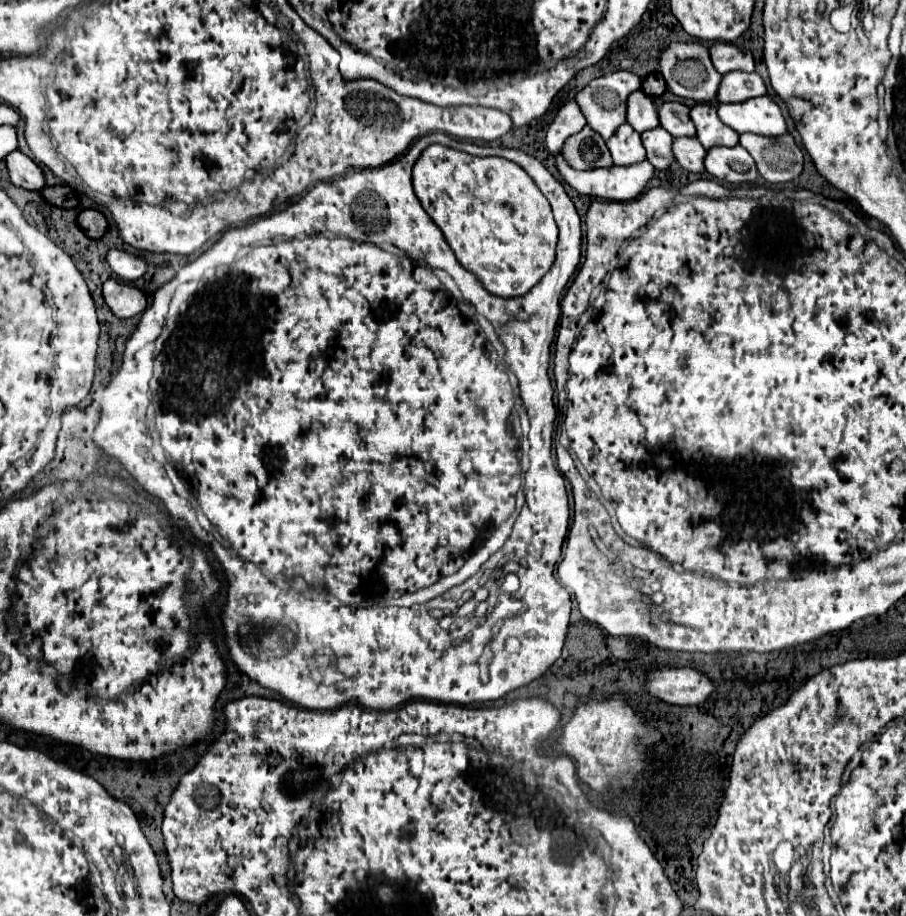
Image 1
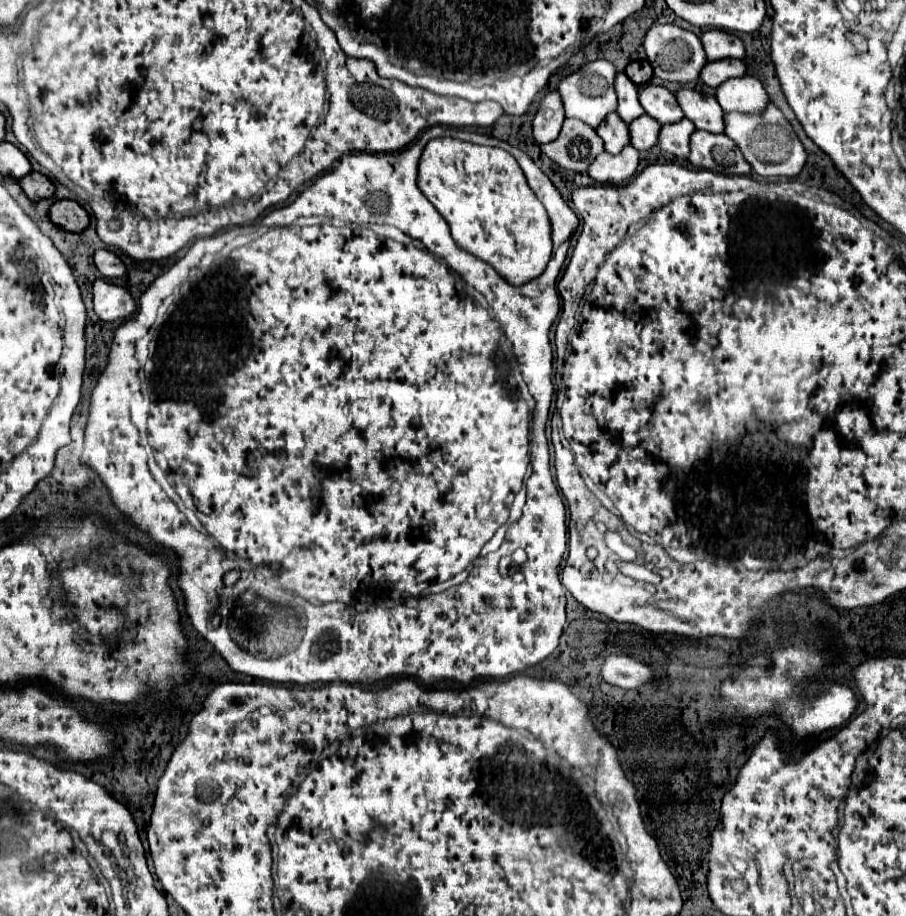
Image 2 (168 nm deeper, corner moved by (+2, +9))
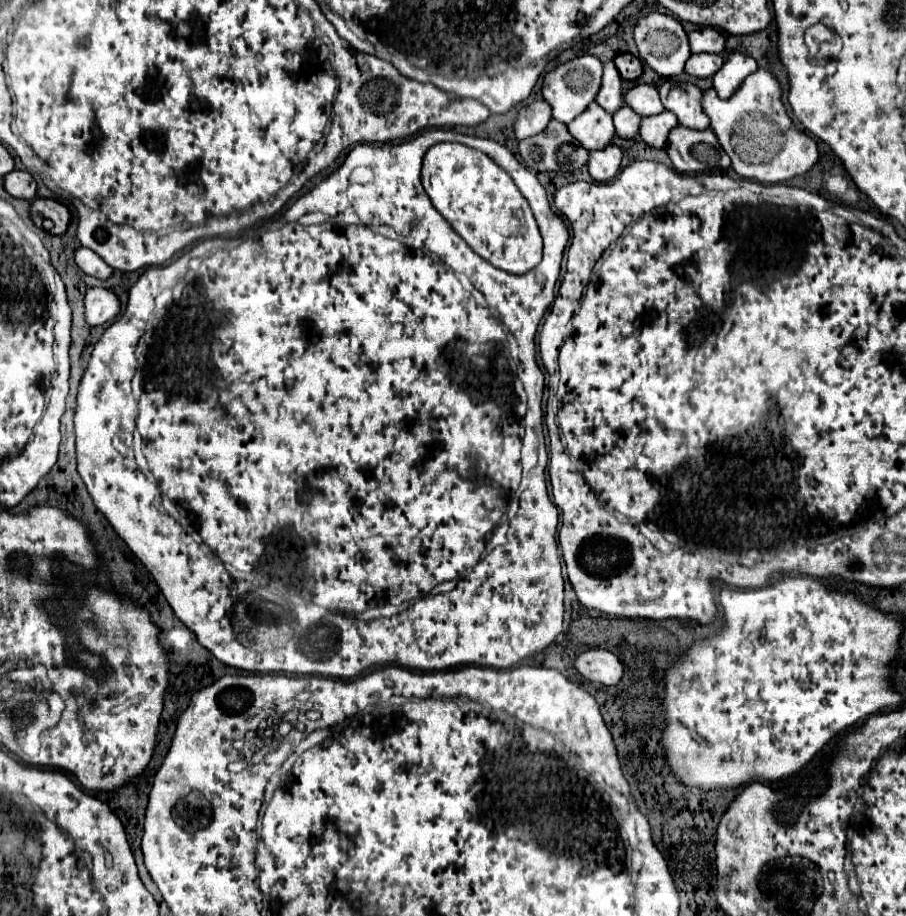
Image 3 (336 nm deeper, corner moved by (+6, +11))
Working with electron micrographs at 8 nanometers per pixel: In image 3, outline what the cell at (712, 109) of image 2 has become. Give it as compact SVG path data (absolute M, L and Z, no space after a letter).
M664 81L658 85L658 93L664 109L678 117L678 125L688 129L706 129L710 125L706 113L702 111L702 91L692 83Z

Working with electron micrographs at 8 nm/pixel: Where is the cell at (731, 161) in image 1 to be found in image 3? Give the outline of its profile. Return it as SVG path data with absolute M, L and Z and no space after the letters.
M682 125L674 127L668 135L666 153L674 171L680 173L718 173L730 167L730 157L724 155L710 129L694 131Z

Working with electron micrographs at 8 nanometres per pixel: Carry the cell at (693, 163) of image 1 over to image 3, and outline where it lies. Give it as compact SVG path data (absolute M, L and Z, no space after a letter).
M662 111L660 115L654 115L654 117L642 117L638 135L650 147L660 149L660 147L664 147L664 141L668 139L670 129L676 125L678 125L676 115L672 115L670 111Z

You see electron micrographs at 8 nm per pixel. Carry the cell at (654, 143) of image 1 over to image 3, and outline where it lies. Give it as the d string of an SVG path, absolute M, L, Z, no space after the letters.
M628 105L620 107L620 111L616 111L614 115L614 127L616 127L616 135L622 139L632 139L638 135L638 127L642 117L636 115Z

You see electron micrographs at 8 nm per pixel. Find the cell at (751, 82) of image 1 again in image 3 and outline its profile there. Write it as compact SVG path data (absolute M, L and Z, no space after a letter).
M698 53L698 55L690 55L684 71L692 77L712 77L720 65L724 63L724 59L720 55L712 55L712 53Z

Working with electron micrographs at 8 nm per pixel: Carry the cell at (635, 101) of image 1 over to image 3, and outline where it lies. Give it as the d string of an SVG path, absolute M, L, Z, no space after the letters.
M612 61L604 63L602 85L600 85L600 91L598 91L594 101L602 109L606 109L608 113L616 113L620 109L620 105L624 105L624 99L622 99L622 79L620 79L620 73L614 67Z

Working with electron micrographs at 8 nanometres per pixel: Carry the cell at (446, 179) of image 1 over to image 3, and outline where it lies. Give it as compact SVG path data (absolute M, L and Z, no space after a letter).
M460 143L432 147L422 165L422 183L440 215L452 229L494 267L520 275L542 259L542 237L528 201L488 155Z

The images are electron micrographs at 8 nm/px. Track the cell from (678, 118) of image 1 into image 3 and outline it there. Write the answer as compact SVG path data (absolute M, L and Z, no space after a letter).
M634 85L632 89L626 91L624 101L628 107L632 107L634 113L638 113L640 117L648 117L648 115L658 115L664 111L662 101L658 97L658 91L654 85Z

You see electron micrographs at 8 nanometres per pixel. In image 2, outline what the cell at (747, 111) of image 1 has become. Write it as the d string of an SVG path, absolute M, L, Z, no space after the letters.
M752 75L724 81L724 85L716 89L716 99L724 109L724 113L736 111L736 113L760 115L770 105L770 97L766 89Z

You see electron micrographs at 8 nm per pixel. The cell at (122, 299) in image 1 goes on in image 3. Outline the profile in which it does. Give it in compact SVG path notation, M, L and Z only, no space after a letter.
M94 287L94 289L86 291L84 317L86 317L88 325L92 325L92 327L104 325L108 321L114 321L118 313L120 313L120 301L110 289Z

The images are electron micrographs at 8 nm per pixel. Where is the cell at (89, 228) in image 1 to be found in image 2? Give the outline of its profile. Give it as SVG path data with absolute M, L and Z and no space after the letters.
M70 199L56 201L50 207L50 219L58 227L72 231L72 233L82 233L90 223L88 211L82 205L78 205L76 201L70 201Z

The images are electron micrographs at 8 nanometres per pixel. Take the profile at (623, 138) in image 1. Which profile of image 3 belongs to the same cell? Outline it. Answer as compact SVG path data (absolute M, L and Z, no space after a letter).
M598 103L588 105L582 115L568 123L568 131L588 151L604 149L616 135L612 115L606 113Z

